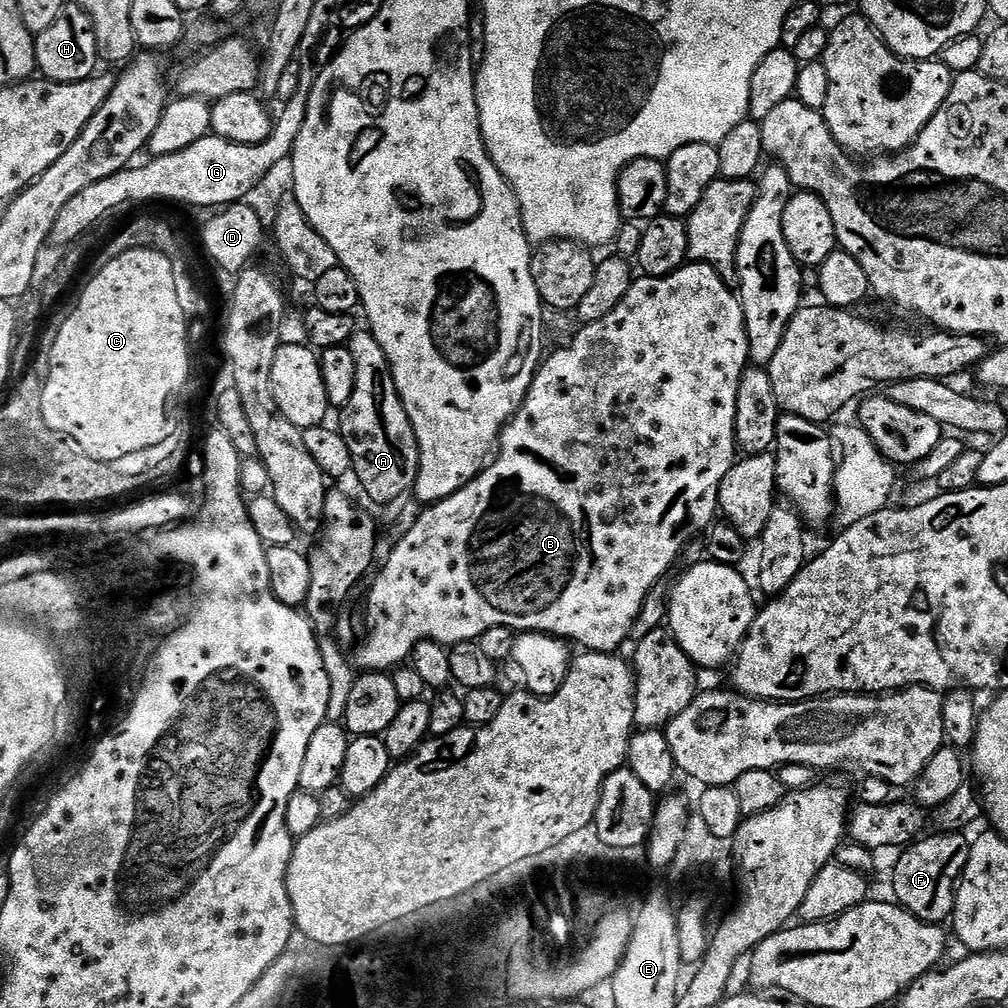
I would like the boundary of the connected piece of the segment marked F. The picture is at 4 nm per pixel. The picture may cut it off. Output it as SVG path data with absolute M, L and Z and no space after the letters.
M960 832L928 835L907 845L897 855L901 856L897 858L896 865L892 868L890 888L896 895L895 903L910 914L914 914L914 918L927 924L943 925L954 910L956 885L964 873L970 844L967 839L963 840L964 836Z

